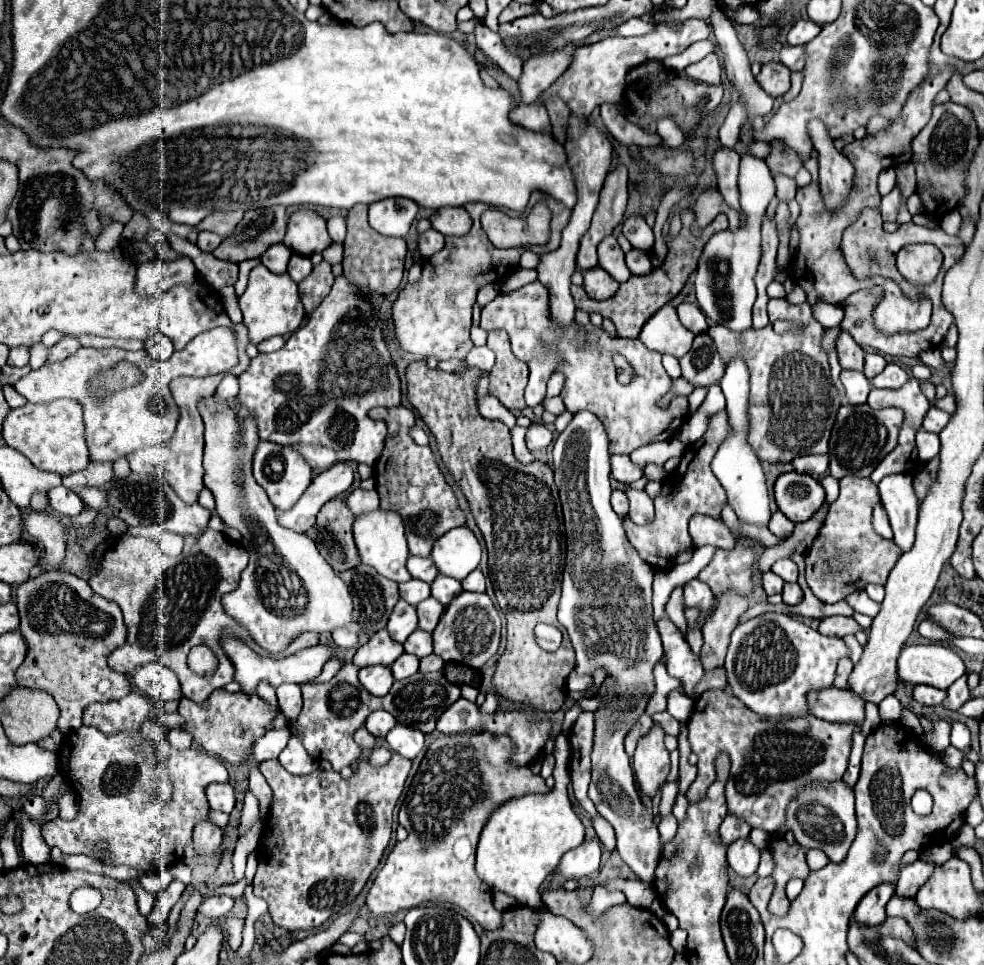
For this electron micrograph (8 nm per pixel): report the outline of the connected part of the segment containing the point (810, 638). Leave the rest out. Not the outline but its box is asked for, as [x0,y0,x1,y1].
[725,614,851,718]

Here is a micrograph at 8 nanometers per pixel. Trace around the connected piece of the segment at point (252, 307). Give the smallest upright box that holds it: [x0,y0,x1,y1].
[239,264,305,344]

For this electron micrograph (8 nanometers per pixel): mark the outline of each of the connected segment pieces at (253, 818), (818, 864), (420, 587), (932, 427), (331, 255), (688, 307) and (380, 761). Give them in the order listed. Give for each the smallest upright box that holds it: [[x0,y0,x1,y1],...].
[[239,787,259,837],[807,850,829,870],[399,578,431,606],[923,408,949,434],[323,244,343,266],[677,304,709,334],[369,746,391,766]]

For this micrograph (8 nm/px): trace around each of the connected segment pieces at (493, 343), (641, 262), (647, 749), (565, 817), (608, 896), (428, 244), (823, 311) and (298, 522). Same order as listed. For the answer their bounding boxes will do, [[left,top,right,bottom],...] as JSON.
[[487,330,529,410],[627,248,653,276],[633,724,671,798],[477,734,585,908],[587,884,625,916],[419,230,445,258],[811,302,843,328],[279,462,353,532]]

